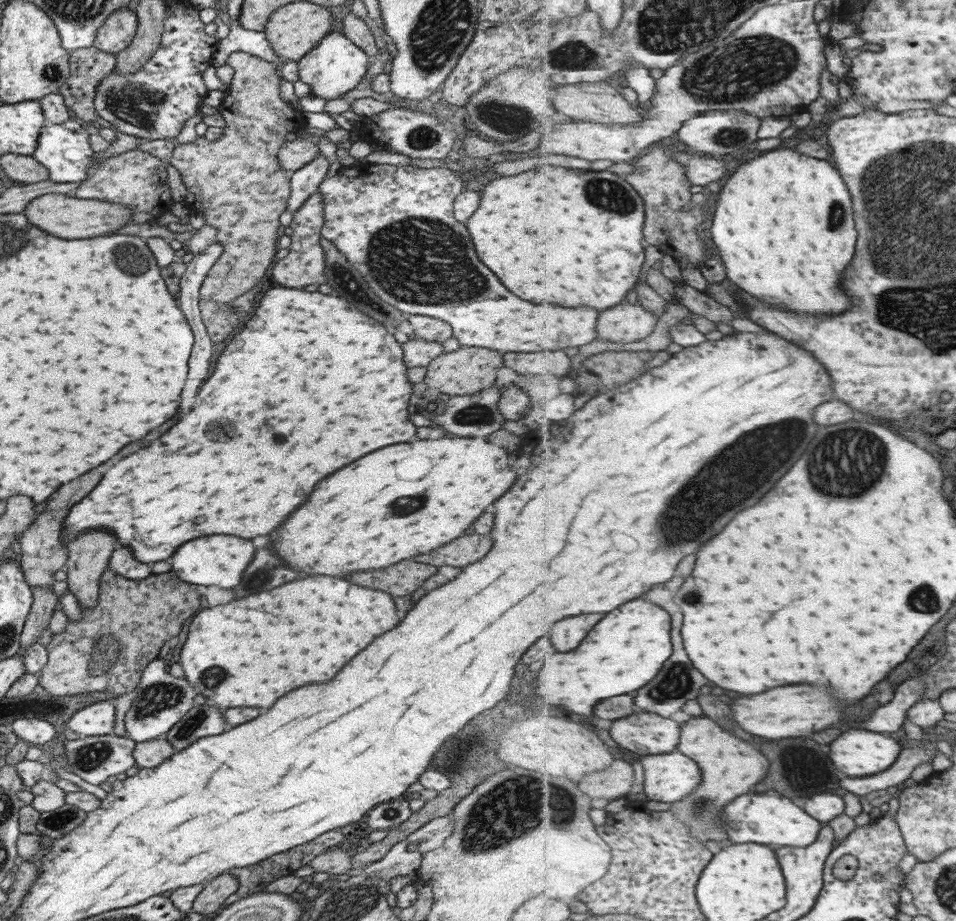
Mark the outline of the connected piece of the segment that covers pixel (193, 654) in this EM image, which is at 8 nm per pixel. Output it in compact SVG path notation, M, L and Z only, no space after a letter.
M307 576L303 580L293 580L279 588L199 612L187 628L187 640L181 648L178 663L187 682L191 682L201 696L213 700L219 708L269 708L279 696L293 688L331 680L347 660L363 650L375 636L391 630L397 620L395 606L385 592L361 588L331 576Z

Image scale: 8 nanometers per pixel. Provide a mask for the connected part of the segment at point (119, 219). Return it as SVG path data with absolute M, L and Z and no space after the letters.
M47 193L30 200L23 210L29 224L49 232L53 236L61 236L65 240L75 238L93 238L93 236L107 236L118 228L123 228L132 218L132 210L119 203L110 203L103 199L80 199L67 197L59 193Z

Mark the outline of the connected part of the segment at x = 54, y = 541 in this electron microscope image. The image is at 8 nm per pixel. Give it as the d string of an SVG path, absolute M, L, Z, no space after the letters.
M117 452L115 456L111 456L107 462L99 464L97 468L93 468L89 474L83 474L67 484L63 484L61 488L57 488L45 502L45 510L41 514L37 514L36 517L29 523L26 529L22 530L20 537L18 538L20 546L20 567L23 573L25 582L28 584L30 590L33 587L47 587L53 591L51 586L54 580L51 578L52 574L61 568L68 560L68 554L65 554L65 548L60 540L60 530L62 529L63 520L69 512L69 508L73 504L77 504L77 500L81 500L95 484L97 480L105 474L105 468L109 468L109 464L115 464L117 460L121 458L121 454Z

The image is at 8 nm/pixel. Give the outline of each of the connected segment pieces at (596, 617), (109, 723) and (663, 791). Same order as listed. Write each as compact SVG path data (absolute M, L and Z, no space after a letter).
M585 614L585 616L571 616L555 624L553 628L553 644L559 652L571 652L581 644L587 634L593 630L597 622L601 622L605 614Z
M103 700L81 708L66 722L66 728L83 736L112 734L114 706L112 701Z
M679 750L645 755L641 764L645 769L644 793L647 800L675 803L693 795L703 783L704 772L700 764Z

